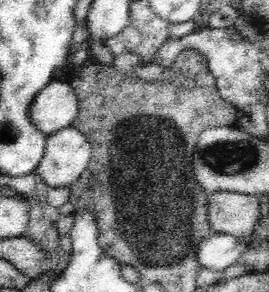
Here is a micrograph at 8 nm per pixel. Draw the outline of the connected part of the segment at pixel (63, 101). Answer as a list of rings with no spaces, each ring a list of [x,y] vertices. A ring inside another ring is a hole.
[[[51,80],[35,96],[29,115],[46,136],[71,126],[79,111],[79,100],[69,83]]]

